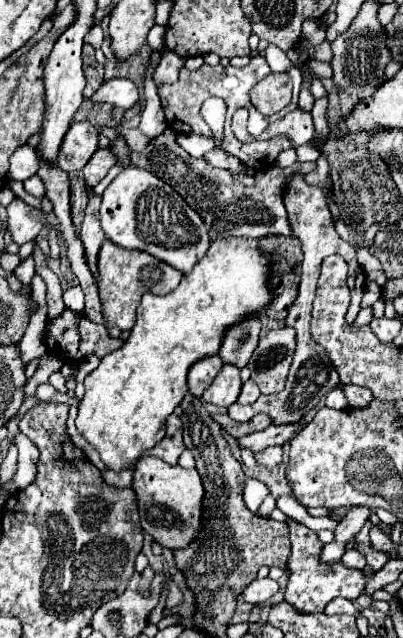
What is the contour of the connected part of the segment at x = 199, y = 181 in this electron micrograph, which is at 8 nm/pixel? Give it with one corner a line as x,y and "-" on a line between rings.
163,132
159,134
143,152
131,152
129,154
131,164
137,168
149,170
163,182
167,182
173,190
181,194
181,198
197,212
201,214
203,222
209,228
211,242
227,236
245,236
245,238
263,238
263,236
289,236
293,238
293,230
287,222
287,210
283,206
283,188
295,174
305,174
307,170
315,168
315,162
296,162
289,168
273,166
269,170
255,174
255,186
245,186
237,182
231,172
219,170
211,164
207,164
203,158
189,156
177,142
175,134

